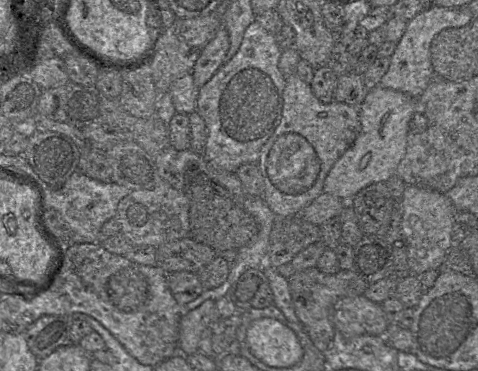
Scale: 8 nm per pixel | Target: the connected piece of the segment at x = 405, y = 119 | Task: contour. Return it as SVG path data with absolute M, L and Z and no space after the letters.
M379 85L369 89L364 101L357 107L359 110L360 132L353 144L337 159L330 169L324 181L323 192L334 195L346 202L350 201L365 187L373 183L385 182L396 175L396 169L406 152L409 123L415 112L415 101L416 98L412 98L405 93Z

